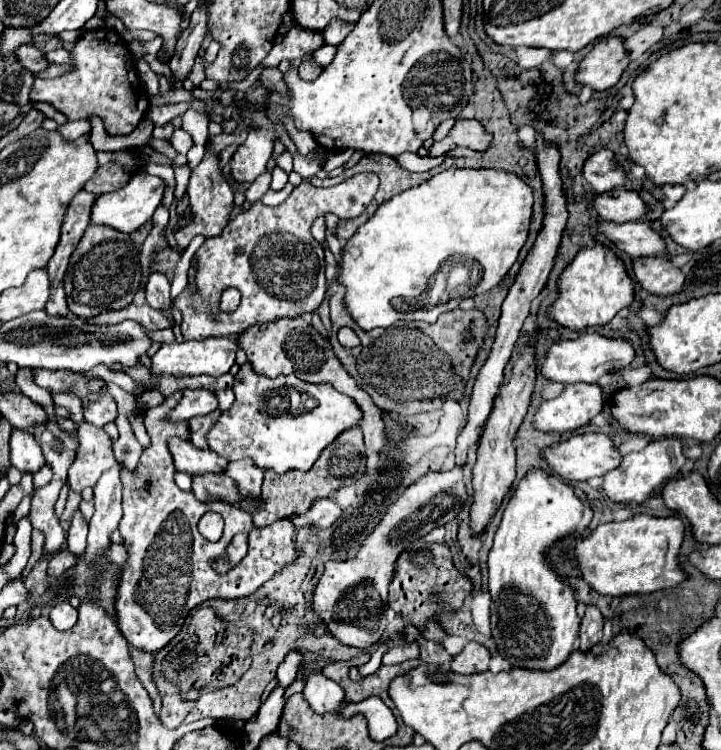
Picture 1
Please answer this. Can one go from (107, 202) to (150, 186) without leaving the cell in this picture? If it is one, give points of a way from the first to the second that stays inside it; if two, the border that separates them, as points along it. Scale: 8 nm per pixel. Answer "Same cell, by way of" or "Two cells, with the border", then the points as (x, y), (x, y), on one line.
Same cell, by way of (131, 203)

